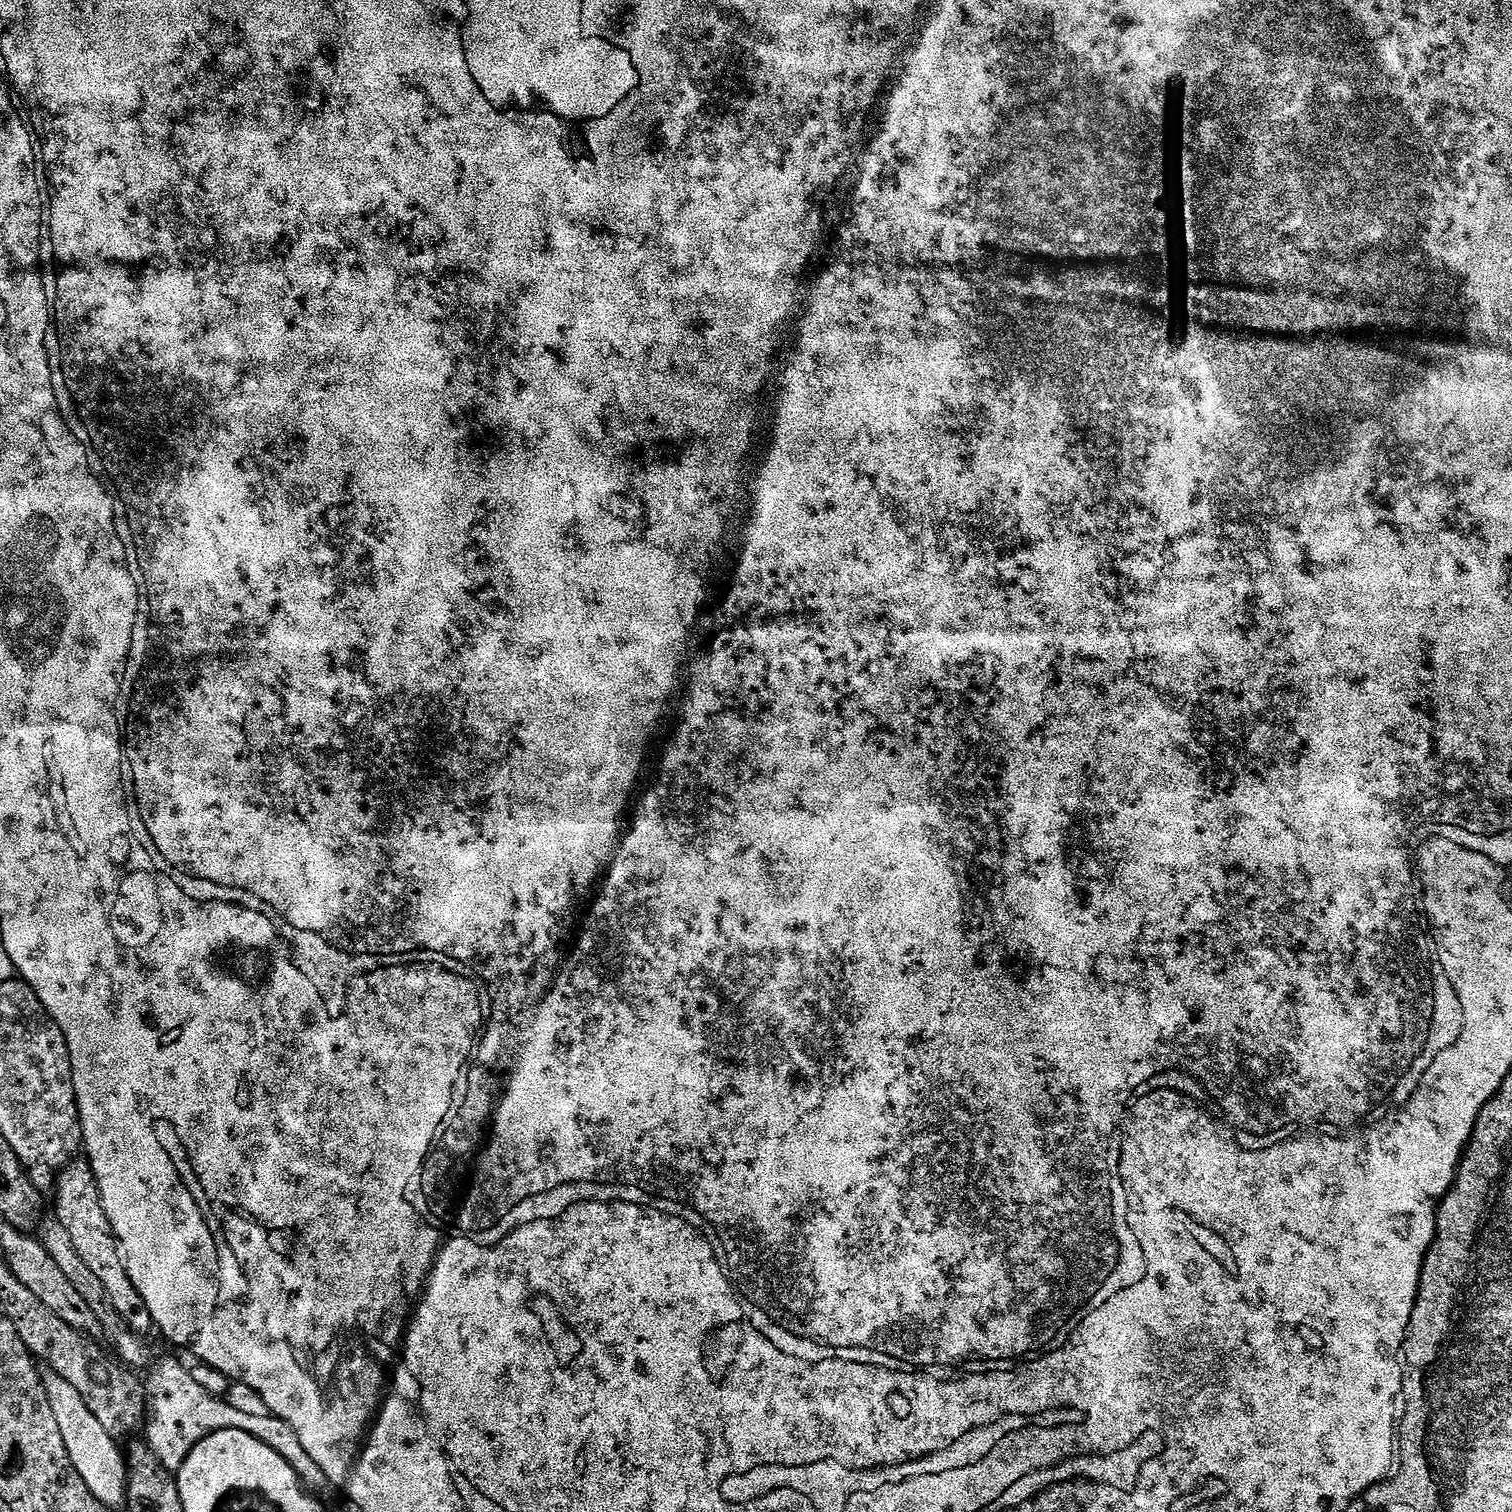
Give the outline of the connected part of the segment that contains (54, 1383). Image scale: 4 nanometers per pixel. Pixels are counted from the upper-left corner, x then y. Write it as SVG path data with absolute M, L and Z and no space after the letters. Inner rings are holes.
M45 1371L42 1381L46 1390L46 1398L50 1398L50 1410L54 1410L54 1419L58 1422L58 1430L62 1430L62 1442L66 1442L66 1454L70 1454L70 1462L74 1466L74 1470L78 1470L82 1482L86 1482L86 1486L94 1494L94 1498L98 1498L98 1502L102 1502L109 1510L122 1507L128 1500L128 1463L122 1448L116 1445L119 1444L117 1437L106 1434L106 1430L99 1424L98 1418L94 1418L94 1414L91 1413L90 1406L86 1406L82 1394L78 1394L78 1390L74 1390L74 1386L70 1386L70 1382L66 1382L66 1378Z

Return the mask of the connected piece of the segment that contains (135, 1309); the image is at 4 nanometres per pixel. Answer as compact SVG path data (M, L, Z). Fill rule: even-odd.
M77 1158L67 1164L56 1180L54 1197L56 1196L55 1219L66 1226L70 1239L74 1241L74 1250L78 1250L82 1262L98 1277L106 1290L106 1298L110 1298L110 1306L122 1314L122 1318L135 1332L148 1334L154 1325L150 1318L150 1310L146 1310L146 1302L142 1302L142 1294L134 1290L130 1278L126 1274L126 1266L122 1266L120 1248L116 1245L116 1235L112 1232L110 1222L106 1218L106 1210L102 1210L102 1198L98 1190L96 1175L87 1159Z

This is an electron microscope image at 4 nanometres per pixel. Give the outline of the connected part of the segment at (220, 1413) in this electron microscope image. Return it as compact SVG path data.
M154 1376L149 1381L145 1381L145 1423L146 1442L152 1449L155 1457L162 1463L162 1466L171 1473L176 1473L183 1466L190 1450L194 1448L204 1437L218 1430L234 1429L242 1430L250 1434L251 1437L258 1438L264 1445L282 1458L291 1463L292 1468L300 1476L301 1481L313 1493L329 1491L330 1485L326 1478L325 1471L314 1462L302 1447L302 1442L298 1439L298 1434L289 1423L282 1422L276 1416L269 1413L265 1417L253 1417L250 1414L239 1412L234 1408L231 1401L212 1396L189 1379L182 1382L178 1378L166 1378L164 1376Z

